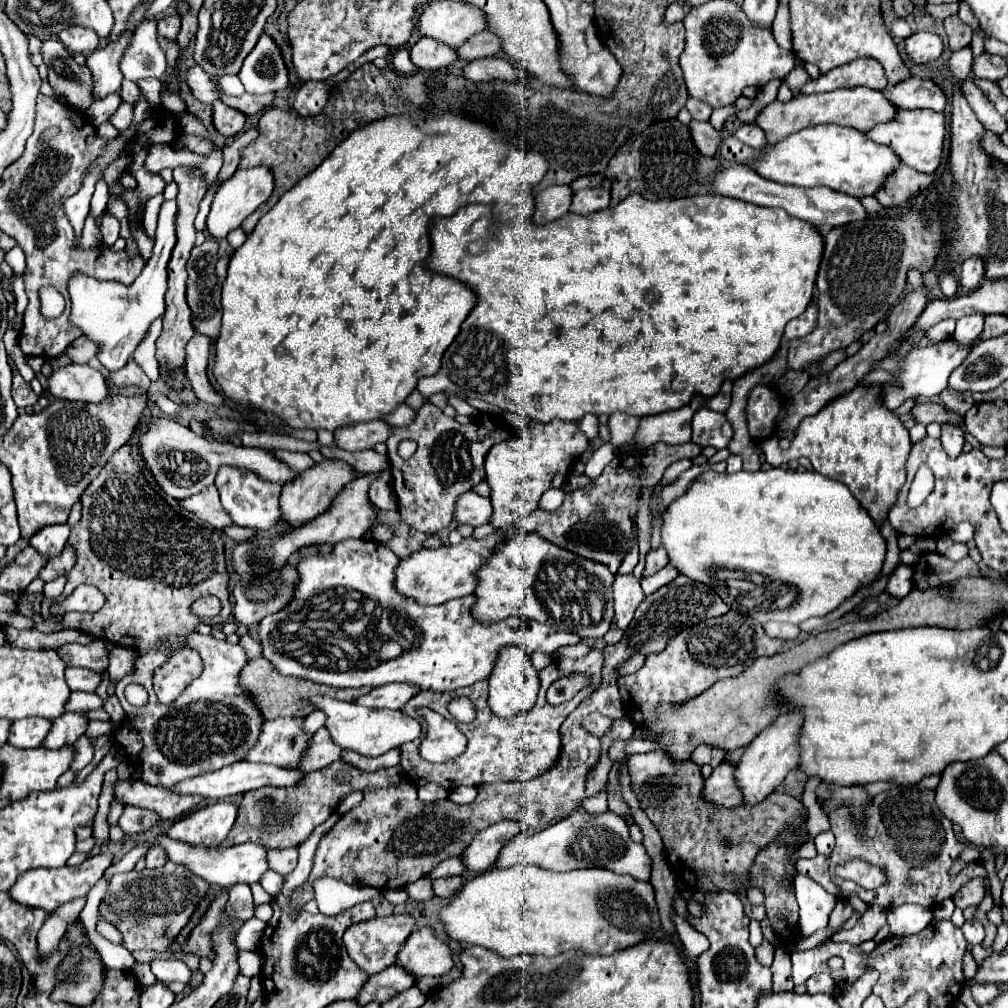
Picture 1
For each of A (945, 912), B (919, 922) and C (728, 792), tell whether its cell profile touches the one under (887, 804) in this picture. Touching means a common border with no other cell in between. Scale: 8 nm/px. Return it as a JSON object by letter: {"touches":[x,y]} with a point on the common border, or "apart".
{"A":{"touches":[941,902]},"B":{"touches":[909,903]},"C":"apart"}

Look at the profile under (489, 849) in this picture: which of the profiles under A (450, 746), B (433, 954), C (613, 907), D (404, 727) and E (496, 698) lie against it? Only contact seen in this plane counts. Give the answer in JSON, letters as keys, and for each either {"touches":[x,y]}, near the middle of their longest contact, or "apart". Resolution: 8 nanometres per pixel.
{"A":"apart","B":"apart","C":{"touches":[484,871]},"D":"apart","E":"apart"}

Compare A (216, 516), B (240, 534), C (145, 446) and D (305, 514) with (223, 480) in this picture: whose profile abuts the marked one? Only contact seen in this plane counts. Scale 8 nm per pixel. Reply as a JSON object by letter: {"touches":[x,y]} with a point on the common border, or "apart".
{"A":{"touches":[222,504]},"B":{"touches":[246,527]},"C":{"touches":[249,469]},"D":{"touches":[279,504]}}

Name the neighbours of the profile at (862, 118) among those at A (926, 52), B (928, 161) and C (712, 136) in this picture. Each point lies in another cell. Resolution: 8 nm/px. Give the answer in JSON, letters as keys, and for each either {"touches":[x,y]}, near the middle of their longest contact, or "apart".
{"A":"apart","B":{"touches":[882,122]},"C":"apart"}

